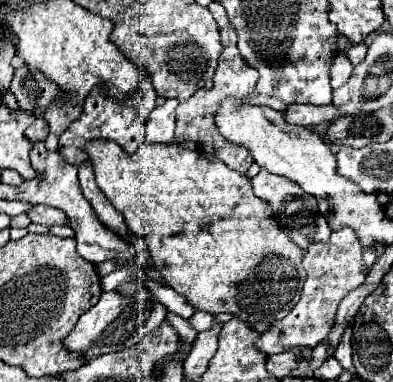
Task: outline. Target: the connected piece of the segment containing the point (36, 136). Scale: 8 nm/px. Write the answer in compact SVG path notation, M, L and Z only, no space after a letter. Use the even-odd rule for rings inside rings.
M37 117L37 119L27 127L27 131L25 131L25 137L27 137L29 141L33 141L33 143L45 141L47 135L49 135L49 125L45 123L43 117Z

